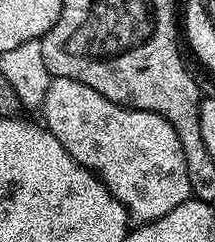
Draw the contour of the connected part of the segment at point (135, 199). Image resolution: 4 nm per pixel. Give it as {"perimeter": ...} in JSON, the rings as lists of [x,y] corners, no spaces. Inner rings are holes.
{"perimeter":[[[50,77],[39,114],[45,117],[45,129],[109,189],[134,223],[159,220],[189,201],[193,189],[183,144],[163,116],[115,104],[79,80],[54,77]]]}

